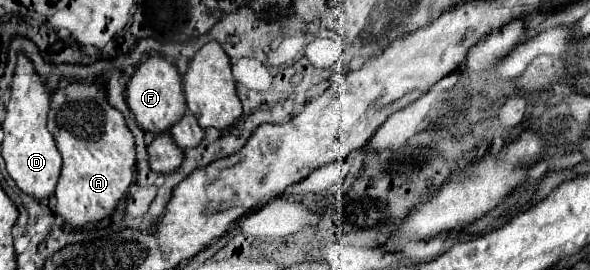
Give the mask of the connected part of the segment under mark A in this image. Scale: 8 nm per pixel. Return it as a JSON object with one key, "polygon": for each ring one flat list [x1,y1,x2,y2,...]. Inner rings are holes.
{"polygon":[[69,83,51,97,49,131,63,157,55,189,57,213,71,229,81,229,109,217,127,195,135,173,135,141,121,111,107,103,107,95,99,87],[73,131,83,131,83,137]]}

